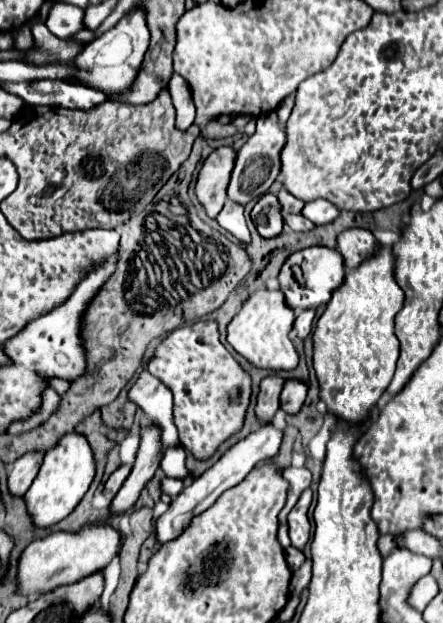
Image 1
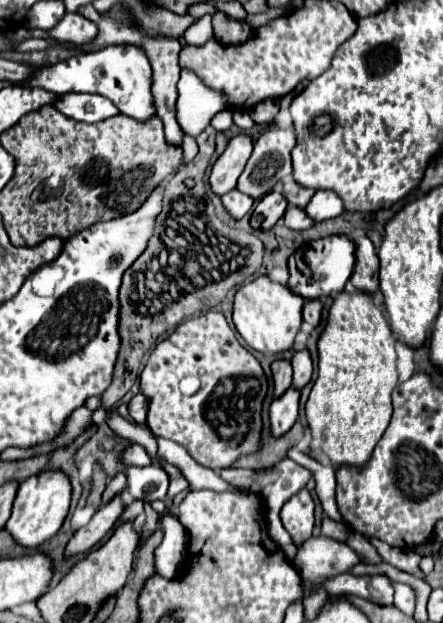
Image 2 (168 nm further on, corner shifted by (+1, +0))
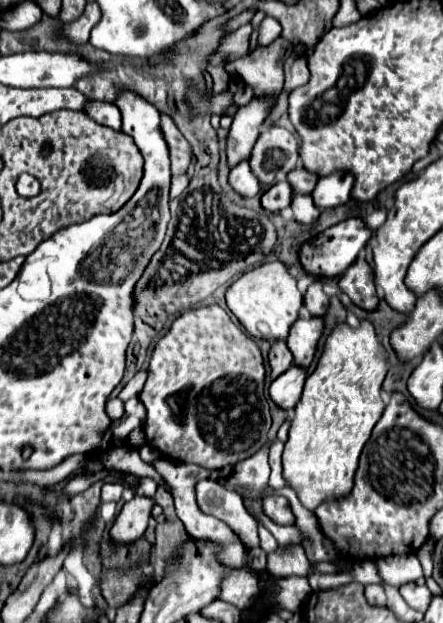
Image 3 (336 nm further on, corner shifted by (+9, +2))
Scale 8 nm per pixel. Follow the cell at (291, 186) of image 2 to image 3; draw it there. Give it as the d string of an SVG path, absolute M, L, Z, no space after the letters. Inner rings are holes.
M297 166L287 174L287 180L293 186L295 194L309 194L315 188L319 176L315 172L307 172L303 166Z

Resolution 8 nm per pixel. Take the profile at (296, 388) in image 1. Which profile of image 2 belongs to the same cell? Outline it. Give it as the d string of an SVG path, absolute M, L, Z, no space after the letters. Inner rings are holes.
M307 350L295 352L295 356L291 360L291 366L293 366L293 388L295 388L295 380L297 382L309 382L311 380L313 362L311 362L311 356L309 356Z

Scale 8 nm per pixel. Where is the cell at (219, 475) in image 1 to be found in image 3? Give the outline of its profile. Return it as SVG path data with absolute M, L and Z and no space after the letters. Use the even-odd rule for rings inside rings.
M293 364L287 372L283 372L279 378L271 382L269 394L273 402L281 408L293 408L301 398L305 378L307 378L307 368Z

